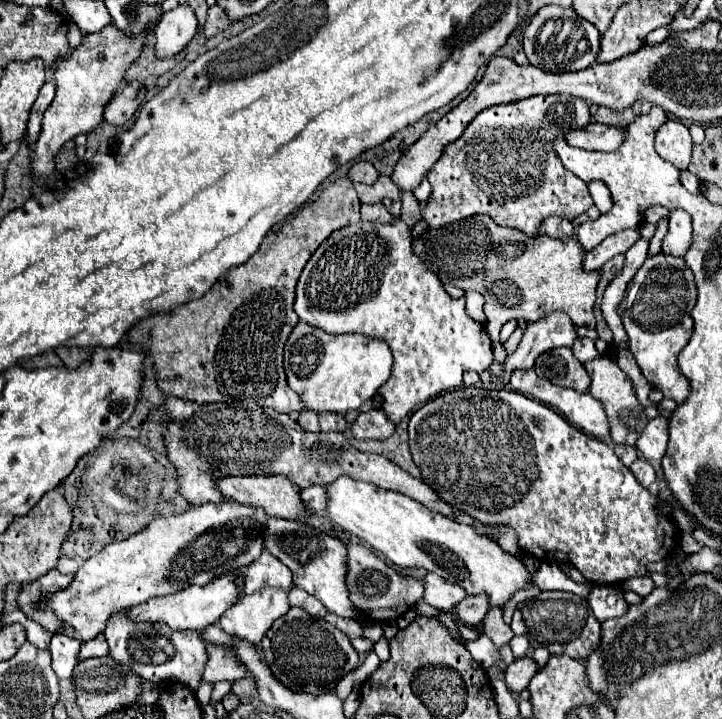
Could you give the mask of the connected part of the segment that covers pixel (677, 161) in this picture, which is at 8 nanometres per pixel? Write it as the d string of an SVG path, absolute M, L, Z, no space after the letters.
M667 120L663 126L659 126L655 134L655 150L657 154L677 166L679 170L685 170L691 160L691 134L689 128L681 120Z

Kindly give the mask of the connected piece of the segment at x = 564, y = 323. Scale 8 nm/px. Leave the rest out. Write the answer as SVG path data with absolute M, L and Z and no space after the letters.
M563 312L549 314L547 318L541 318L533 324L529 324L525 328L523 340L517 346L515 354L507 356L503 362L495 360L489 366L489 374L493 376L493 384L505 386L509 382L509 376L513 370L533 368L539 354L543 354L551 348L571 346L575 338L577 338L575 326L569 320L569 316Z

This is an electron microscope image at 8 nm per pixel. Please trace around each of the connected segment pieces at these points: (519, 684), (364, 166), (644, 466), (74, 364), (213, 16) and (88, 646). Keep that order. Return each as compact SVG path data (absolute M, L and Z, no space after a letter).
M523 656L519 660L515 660L513 664L507 666L505 670L505 684L511 692L521 692L527 688L531 676L539 670L539 666L533 662L533 658Z
M355 162L349 170L349 178L353 182L363 182L363 184L373 184L379 178L379 172L375 170L375 166L371 162Z
M645 460L633 462L633 464L631 464L631 472L633 472L633 476L637 478L637 482L643 484L645 488L647 488L651 482L655 482L655 470L653 470L653 466L651 466L649 462L645 462Z
M57 348L55 352L57 352L57 356L63 360L63 364L65 364L67 368L79 368L79 364L83 364L83 362L87 362L87 360L91 358L91 350Z
M215 4L209 8L209 16L207 16L207 22L205 22L205 36L207 38L213 38L217 36L219 32L229 28L233 22L225 16L225 12Z
M99 634L97 638L93 638L81 646L79 660L91 658L91 656L105 656L105 654L107 654L107 642L105 642L105 636Z

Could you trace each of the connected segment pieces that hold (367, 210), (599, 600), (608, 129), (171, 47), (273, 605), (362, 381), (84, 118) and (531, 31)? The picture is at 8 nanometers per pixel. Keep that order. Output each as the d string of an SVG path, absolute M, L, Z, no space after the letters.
M381 202L377 204L361 204L361 220L371 220L371 222L393 222L393 216L385 210Z
M593 586L587 596L587 602L599 622L623 616L627 612L627 604L621 596L621 590L617 590L615 586Z
M591 122L585 128L577 128L565 136L567 144L583 148L583 150L599 150L599 152L613 152L625 140L625 128L621 126L607 126L599 122Z
M177 6L165 12L157 22L155 34L155 54L157 58L173 58L185 50L197 32L197 18L189 6Z
M265 588L235 602L219 620L227 634L235 634L251 644L259 644L271 624L289 610L287 590Z
M299 322L285 344L287 384L311 412L349 412L361 404L389 380L393 356L383 340L361 334L327 334L319 328Z
M111 24L101 32L85 34L83 44L77 50L71 50L71 54L65 60L61 60L61 64L57 64L55 68L57 94L43 114L41 134L33 146L33 160L31 160L33 178L45 178L55 174L55 156L59 154L63 144L73 140L81 132L85 134L91 132L95 126L101 124L105 102L109 102L111 96L115 96L117 88L123 82L125 70L139 56L143 42L145 42L143 34L131 40Z
M545 6L537 12L537 16L531 18L529 26L525 28L523 50L529 62L545 72L583 70L597 62L599 32L591 22L579 18L571 8L565 10L559 6Z

